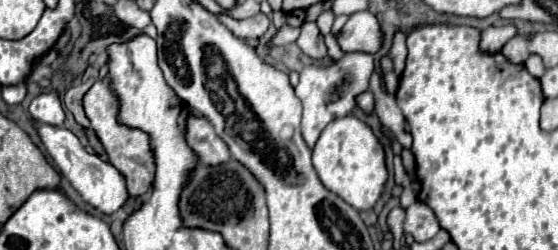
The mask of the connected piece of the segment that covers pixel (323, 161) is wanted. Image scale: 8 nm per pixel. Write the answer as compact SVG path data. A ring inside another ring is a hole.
M352 115L338 117L322 129L312 149L312 165L324 187L336 193L340 199L344 199L358 211L372 209L376 205L376 201L384 191L384 183L388 179L384 149L380 141L364 121Z

